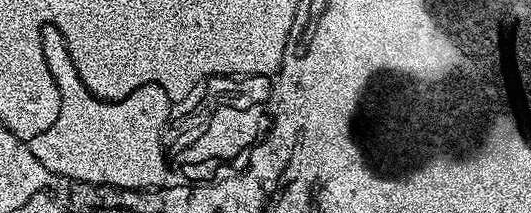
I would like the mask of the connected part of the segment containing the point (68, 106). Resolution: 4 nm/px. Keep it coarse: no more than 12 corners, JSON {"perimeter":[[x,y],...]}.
{"perimeter":[[56,25],[44,54],[60,92],[27,141],[54,175],[160,182],[165,97],[98,103]]}

